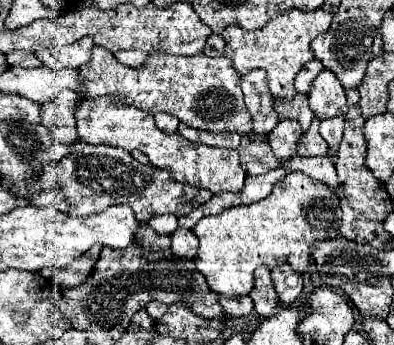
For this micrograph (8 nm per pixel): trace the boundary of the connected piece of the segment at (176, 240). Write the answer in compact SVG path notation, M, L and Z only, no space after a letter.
M179 227L173 235L171 235L171 251L177 257L187 257L193 259L193 255L197 253L197 237L193 235L193 231L187 231L183 227Z

